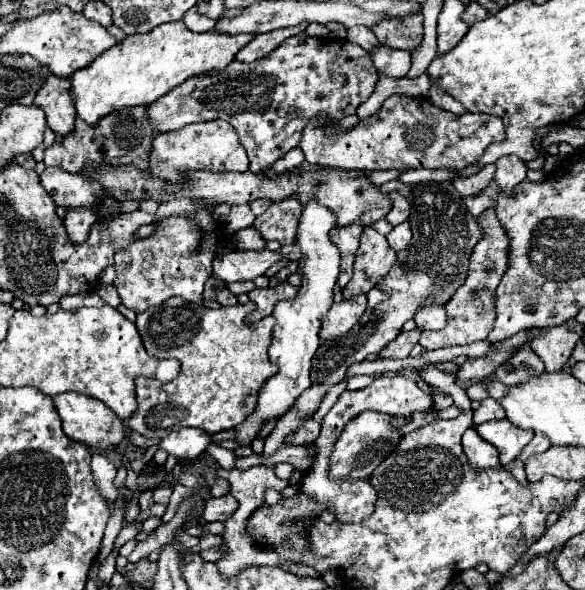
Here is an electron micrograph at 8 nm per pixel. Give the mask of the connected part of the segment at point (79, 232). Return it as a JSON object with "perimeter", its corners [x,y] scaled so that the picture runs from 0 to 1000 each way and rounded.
{"perimeter":[[[120,356],[109,369],[116,403],[120,410],[130,410],[130,414],[147,410],[157,380],[161,380],[161,363],[154,363],[154,356]]]}

